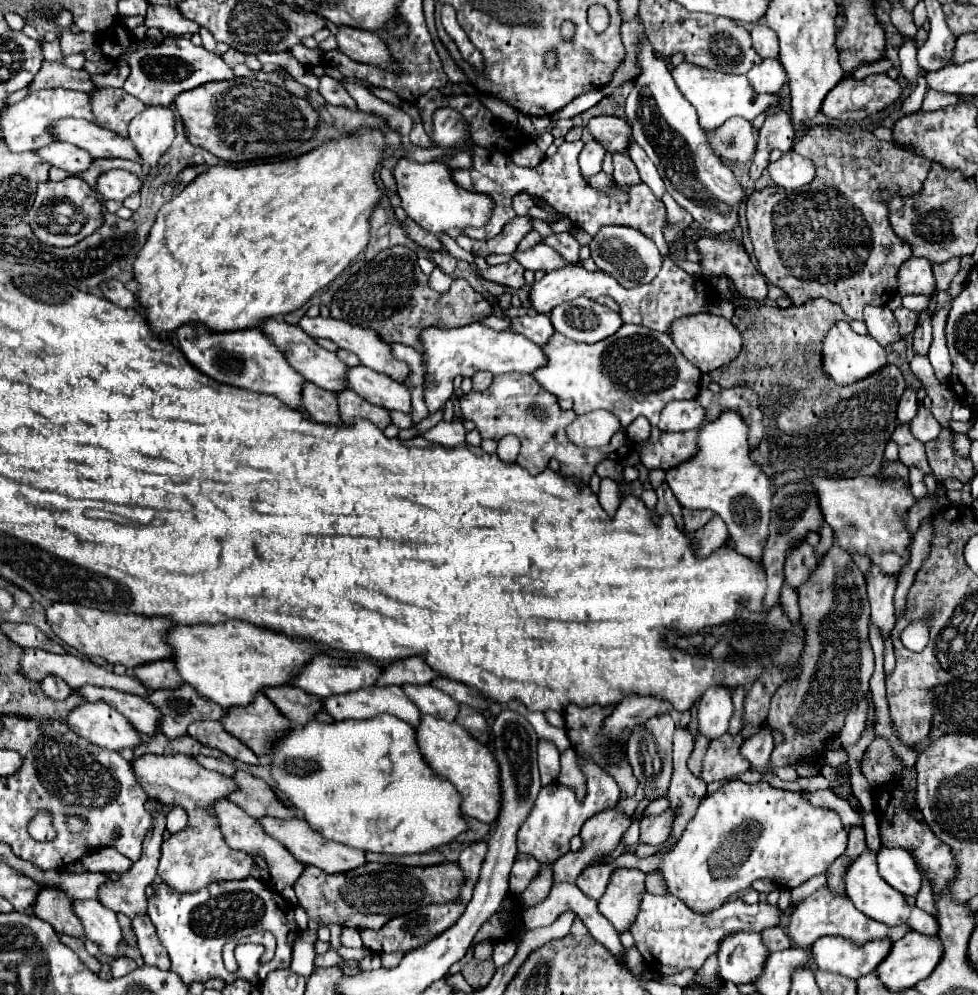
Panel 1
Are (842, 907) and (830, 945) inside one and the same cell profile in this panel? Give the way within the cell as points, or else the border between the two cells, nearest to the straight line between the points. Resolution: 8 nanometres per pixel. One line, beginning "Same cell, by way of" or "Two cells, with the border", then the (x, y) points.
Two cells, with the border (809, 951), (811, 944), (823, 936), (845, 938), (845, 940), (849, 940), (849, 942), (857, 946), (864, 946), (867, 942), (872, 941), (889, 941)

